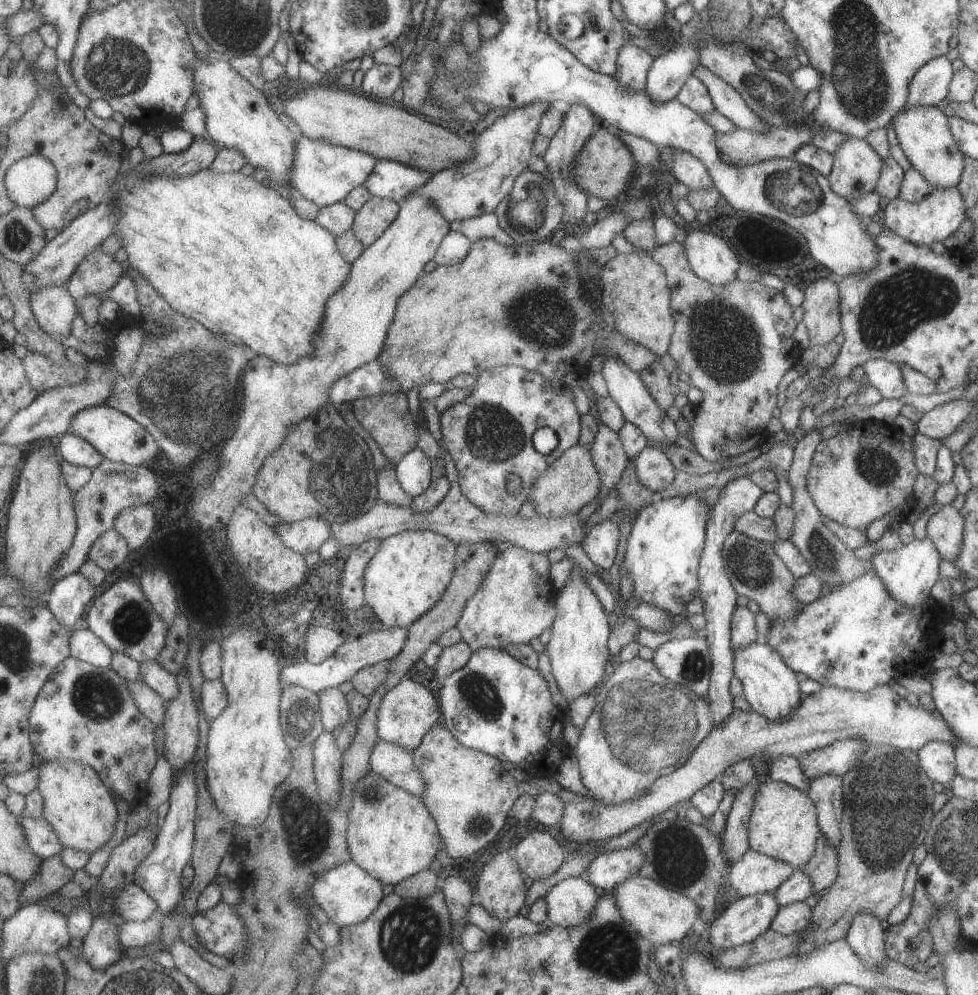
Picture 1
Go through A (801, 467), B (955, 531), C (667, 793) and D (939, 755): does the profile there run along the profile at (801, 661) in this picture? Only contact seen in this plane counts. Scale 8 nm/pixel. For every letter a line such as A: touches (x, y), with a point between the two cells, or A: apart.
A: touches (848, 581)
B: apart
C: touches (853, 689)
D: apart

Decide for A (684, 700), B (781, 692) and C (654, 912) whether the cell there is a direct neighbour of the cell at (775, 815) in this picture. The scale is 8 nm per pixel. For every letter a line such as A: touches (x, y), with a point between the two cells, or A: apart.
A: apart
B: apart
C: apart

